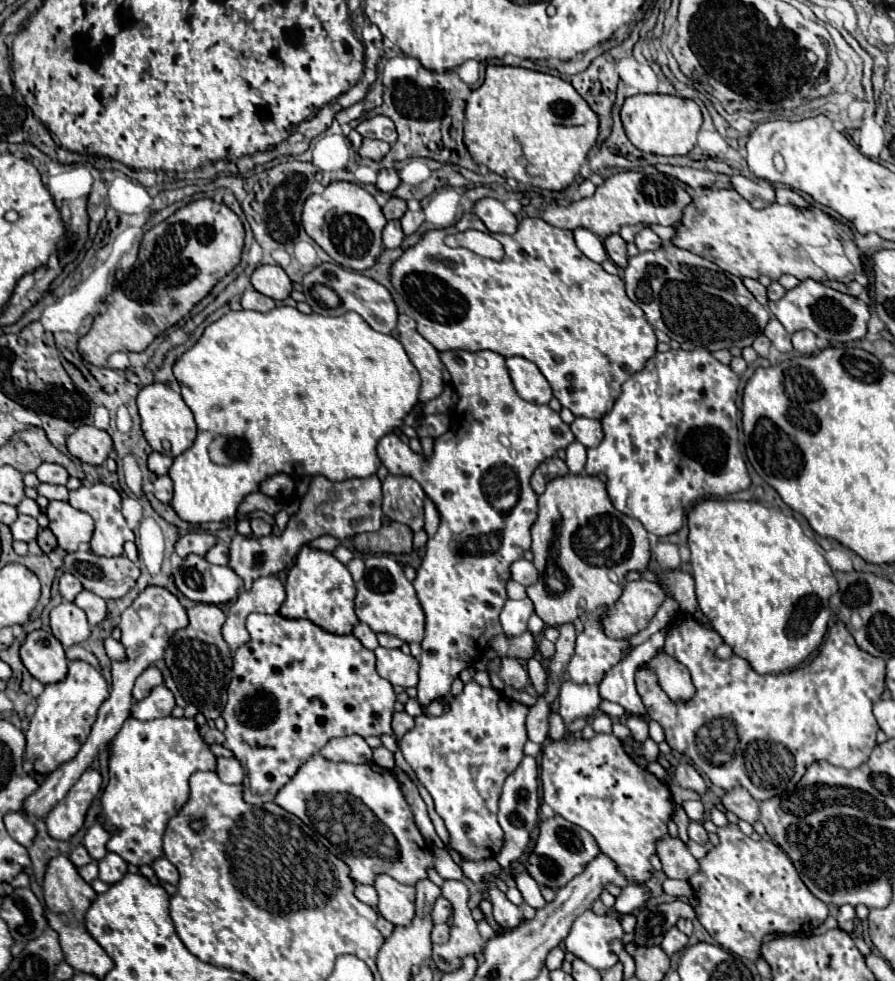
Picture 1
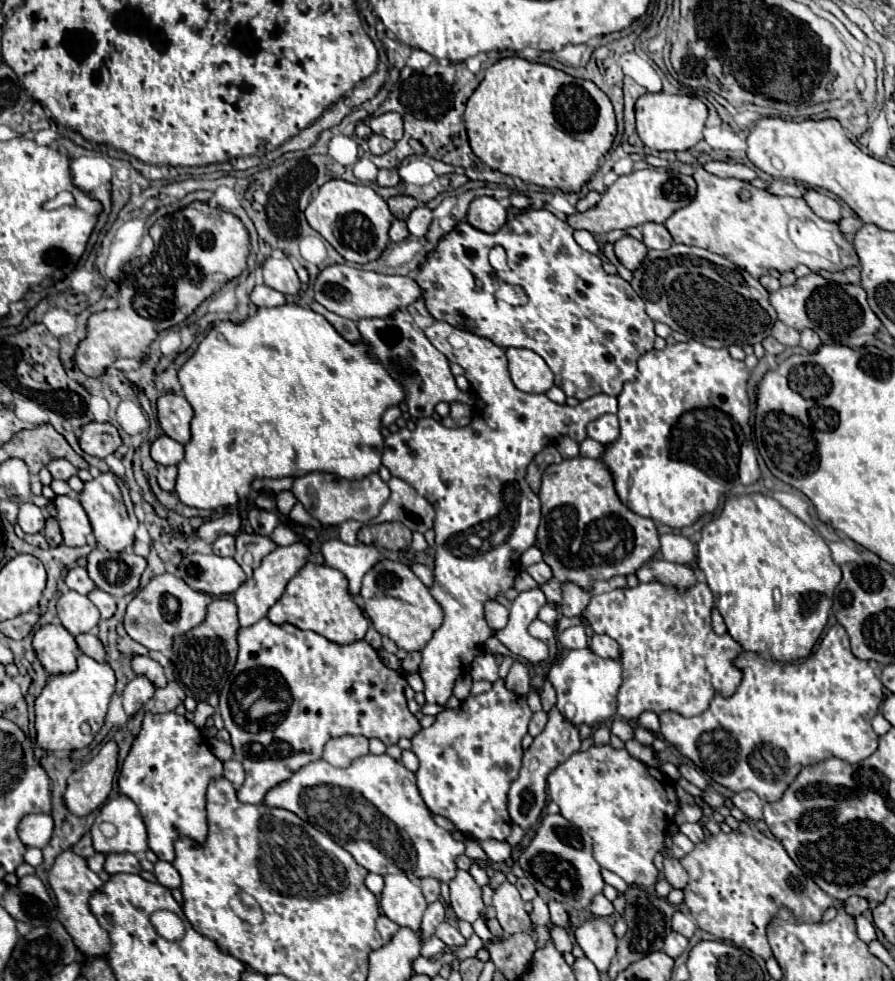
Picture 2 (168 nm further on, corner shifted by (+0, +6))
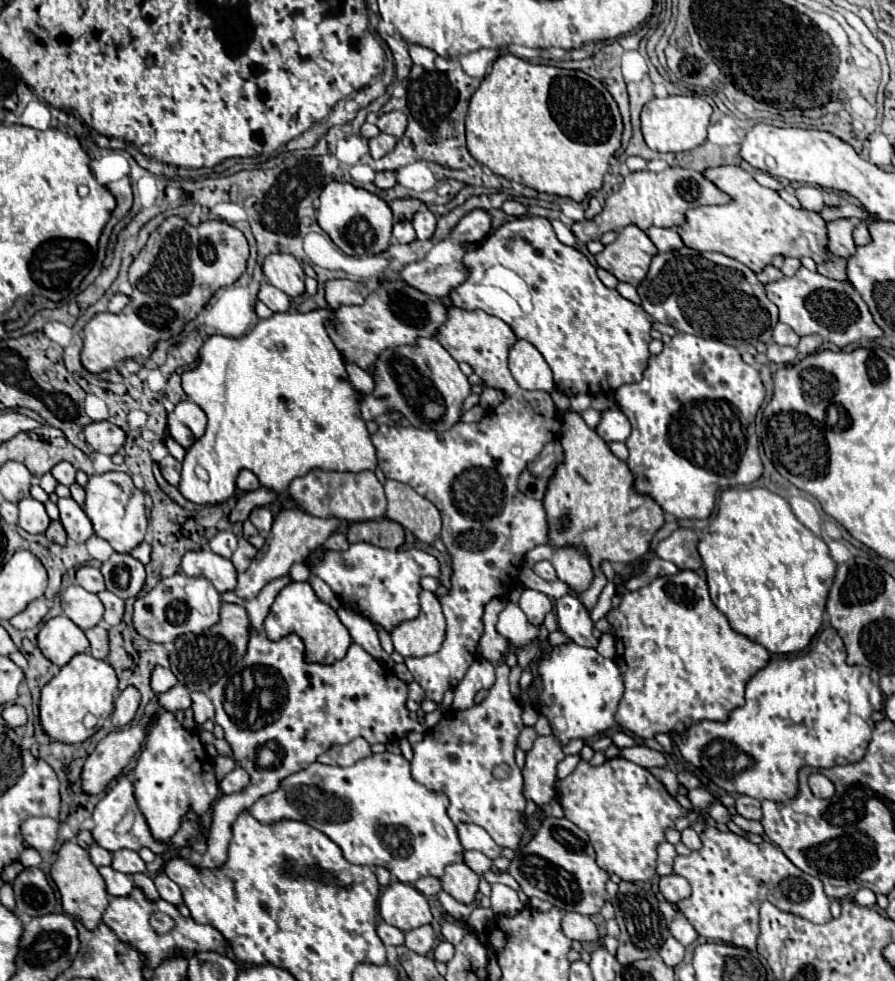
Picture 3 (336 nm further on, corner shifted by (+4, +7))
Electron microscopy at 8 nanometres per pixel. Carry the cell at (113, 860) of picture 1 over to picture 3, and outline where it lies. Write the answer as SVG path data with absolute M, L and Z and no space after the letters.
M130 849L116 851L114 859L112 859L112 867L116 871L126 873L126 875L134 875L134 873L144 873L146 871L146 863L140 859L140 855L136 851L130 851Z

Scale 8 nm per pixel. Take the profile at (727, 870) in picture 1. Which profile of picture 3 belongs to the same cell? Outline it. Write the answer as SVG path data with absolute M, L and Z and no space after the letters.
M706 827L700 839L702 849L692 851L688 857L678 855L674 861L674 873L686 877L692 887L690 899L678 903L678 909L698 935L720 939L736 947L756 949L758 909L764 901L812 923L826 923L832 919L830 899L824 895L820 879L802 873L776 845L768 841L754 845L736 833L722 833L716 827Z

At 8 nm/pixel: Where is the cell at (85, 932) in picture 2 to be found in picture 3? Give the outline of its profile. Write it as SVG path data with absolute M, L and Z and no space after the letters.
M66 841L58 851L58 859L52 863L52 879L62 895L64 911L72 917L78 917L86 927L98 927L108 907L108 893L102 875L90 859L90 853L78 843Z

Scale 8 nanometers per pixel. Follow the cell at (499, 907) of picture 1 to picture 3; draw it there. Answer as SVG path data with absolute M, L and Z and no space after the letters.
M492 885L492 911L496 915L516 915L524 905L518 899L518 893L506 885Z

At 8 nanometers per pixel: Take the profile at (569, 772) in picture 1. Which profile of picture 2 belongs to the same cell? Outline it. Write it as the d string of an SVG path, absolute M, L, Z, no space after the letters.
M602 744L592 746L586 752L574 752L566 762L558 764L548 774L548 794L560 806L560 814L578 828L582 828L594 840L594 856L602 868L618 874L630 886L636 884L644 888L656 884L658 868L652 860L658 852L662 852L666 828L680 808L674 782L664 772L660 772L658 768L654 770L632 758L626 748L616 750L610 744Z

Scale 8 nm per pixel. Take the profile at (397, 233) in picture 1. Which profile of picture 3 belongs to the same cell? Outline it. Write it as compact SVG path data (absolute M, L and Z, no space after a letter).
M400 221L394 225L394 239L398 243L412 243L416 239L416 233L414 233L414 227L410 221Z

